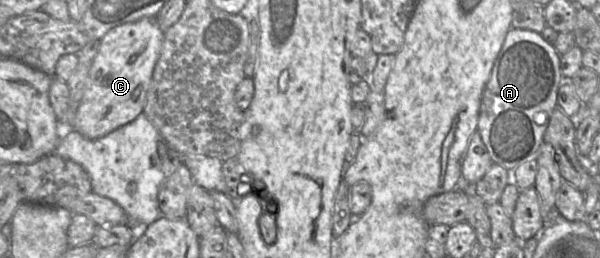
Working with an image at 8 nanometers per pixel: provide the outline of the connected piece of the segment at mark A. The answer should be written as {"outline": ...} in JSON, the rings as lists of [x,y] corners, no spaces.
{"outline":[[[513,27],[508,31],[483,91],[477,126],[493,163],[513,170],[523,162],[536,159],[536,153],[544,142],[550,117],[558,106],[559,86],[565,79],[560,67],[560,57],[555,47],[541,33]]]}

